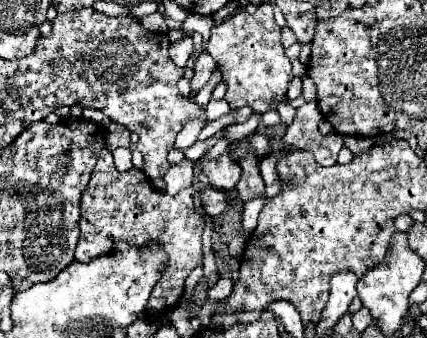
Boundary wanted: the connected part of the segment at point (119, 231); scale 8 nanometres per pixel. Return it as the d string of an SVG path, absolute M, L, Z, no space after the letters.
M105 148L91 172L91 180L81 196L81 236L75 250L77 262L89 262L101 254L109 254L117 240L125 240L129 244L137 244L137 248L145 248L149 242L155 242L167 254L167 264L161 270L161 280L157 280L155 290L151 292L147 312L141 316L151 320L169 318L171 310L183 298L185 278L191 270L203 262L201 252L201 224L203 220L193 210L193 188L179 192L177 196L169 196L149 182L149 178L131 168L129 172L117 172L111 152Z

